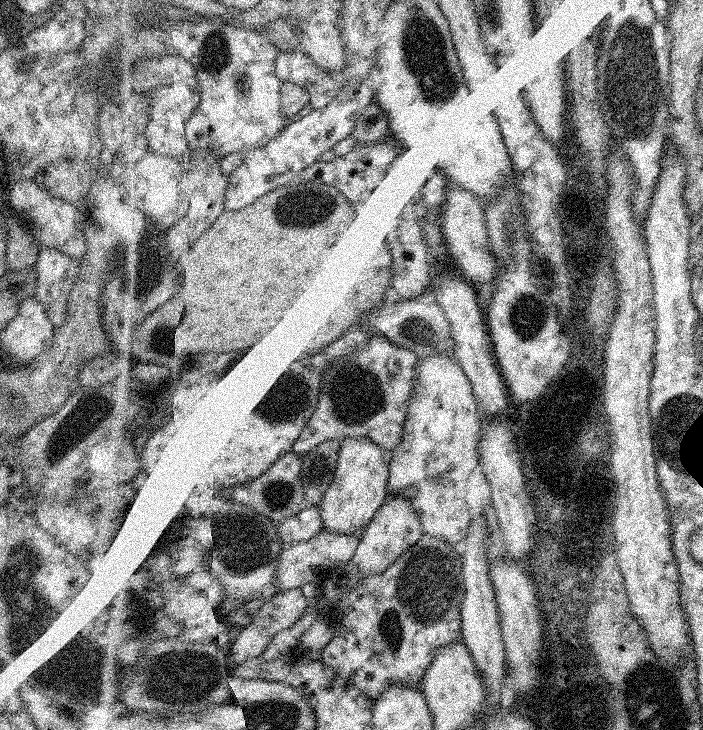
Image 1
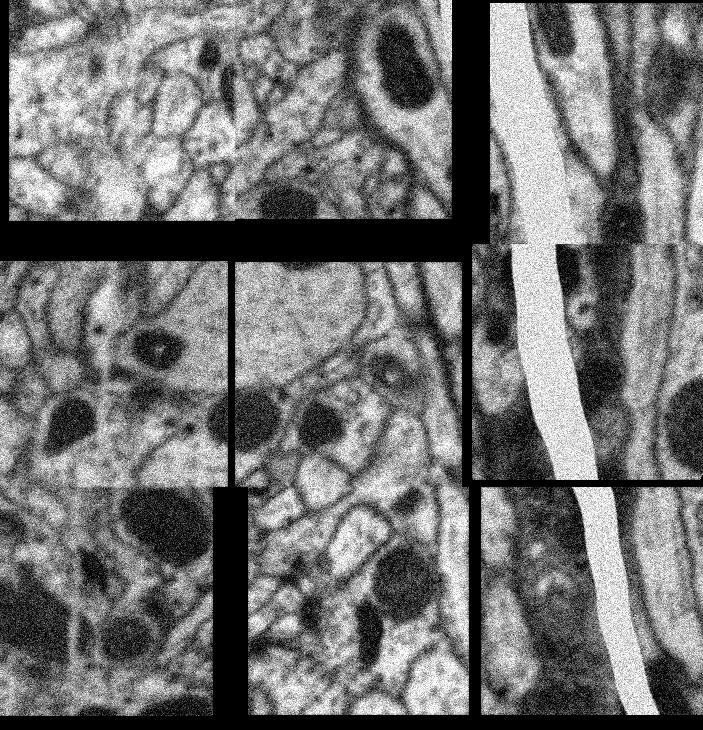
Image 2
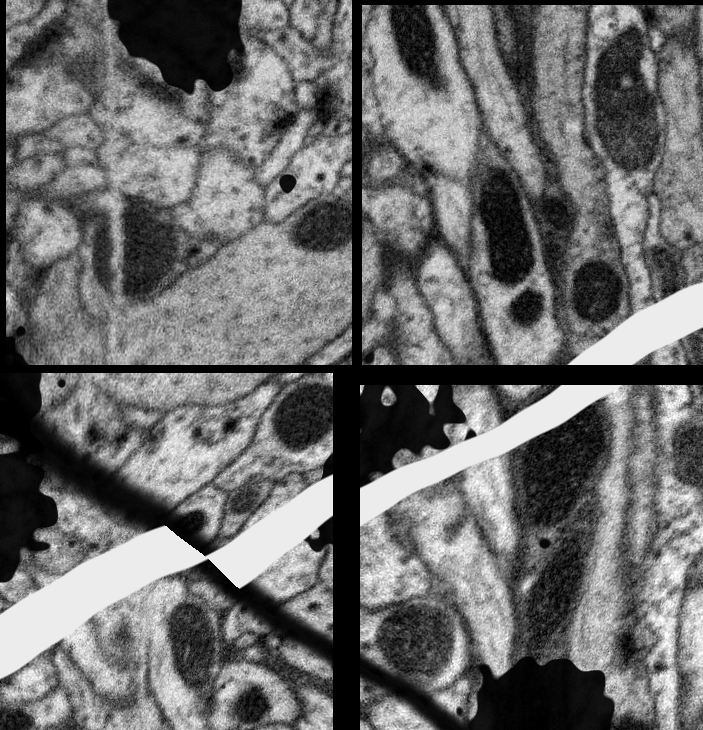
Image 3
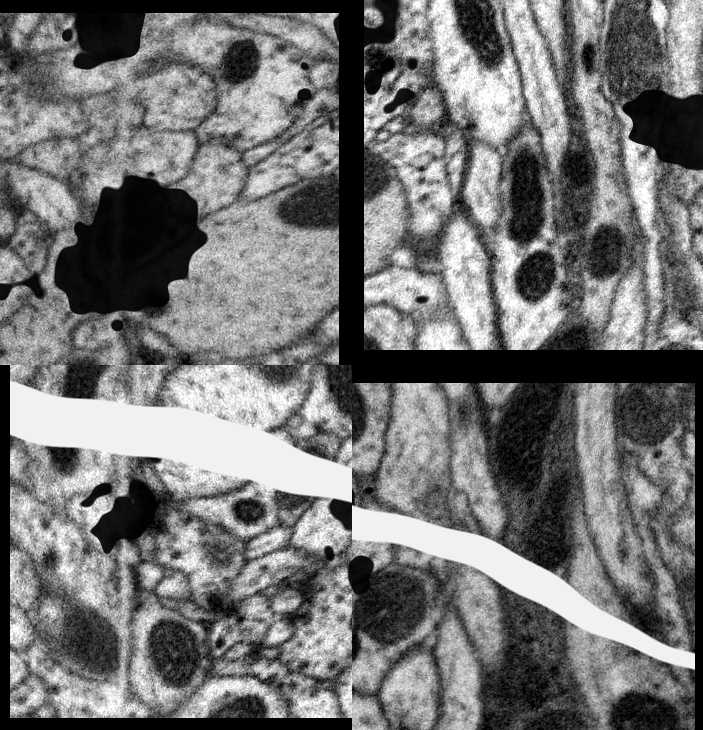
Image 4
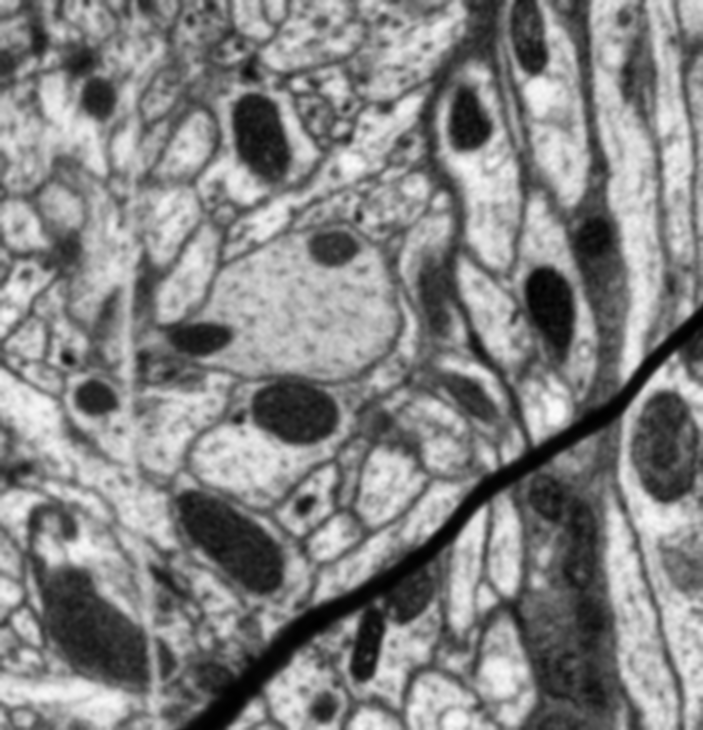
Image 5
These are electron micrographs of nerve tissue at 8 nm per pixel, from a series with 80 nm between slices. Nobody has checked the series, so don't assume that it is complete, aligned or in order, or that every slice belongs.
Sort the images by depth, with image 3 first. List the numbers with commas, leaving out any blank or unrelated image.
3, 4, 1, 2, 5

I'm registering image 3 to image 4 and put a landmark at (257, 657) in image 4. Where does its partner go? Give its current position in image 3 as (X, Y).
(264, 645)

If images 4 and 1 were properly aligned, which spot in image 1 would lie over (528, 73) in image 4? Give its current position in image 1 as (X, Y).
(503, 109)

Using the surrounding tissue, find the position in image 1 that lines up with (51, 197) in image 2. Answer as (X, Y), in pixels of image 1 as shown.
(55, 222)

